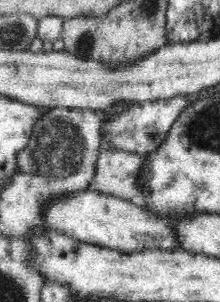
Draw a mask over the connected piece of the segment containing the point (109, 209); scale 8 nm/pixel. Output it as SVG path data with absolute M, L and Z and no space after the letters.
M94 188L73 192L64 199L49 201L42 227L58 229L74 236L76 240L94 243L123 253L151 248L172 250L180 247L173 228L170 227L170 223L166 223L166 219L158 217L143 207L135 206L128 200L104 195Z

